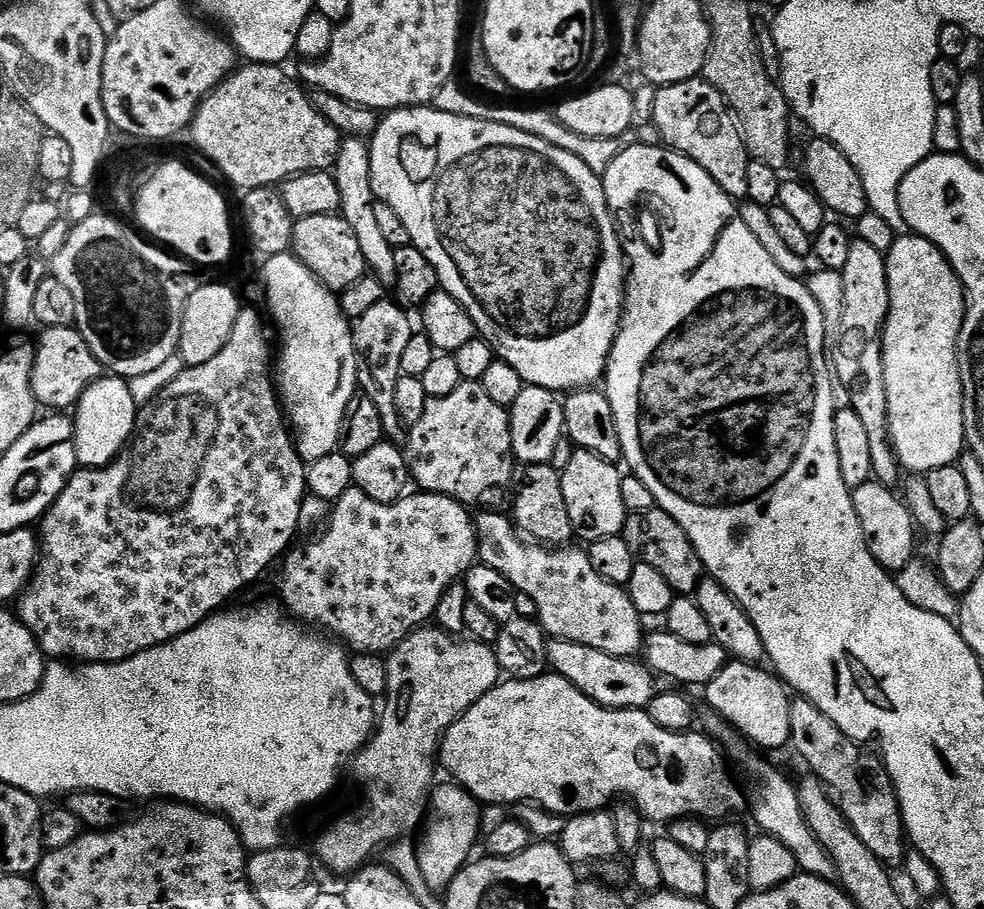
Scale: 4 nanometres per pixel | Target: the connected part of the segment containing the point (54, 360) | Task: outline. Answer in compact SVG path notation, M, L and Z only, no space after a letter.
M45 327L40 341L35 341L36 361L32 364L32 392L37 405L44 410L72 410L82 398L82 394L94 381L101 379L102 365L86 346L82 334L75 327Z

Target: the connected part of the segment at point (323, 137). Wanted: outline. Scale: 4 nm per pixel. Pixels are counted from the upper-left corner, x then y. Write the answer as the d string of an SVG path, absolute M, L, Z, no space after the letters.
M248 62L243 66L229 74L196 109L190 125L193 142L240 190L279 186L302 172L331 169L342 134L300 93L301 85L274 64Z

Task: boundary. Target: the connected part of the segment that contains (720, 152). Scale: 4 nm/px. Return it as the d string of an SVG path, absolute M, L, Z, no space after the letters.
M703 78L665 84L657 87L655 92L652 120L664 139L661 141L673 152L680 152L698 162L698 166L702 166L702 170L706 170L706 174L710 174L710 178L714 178L717 186L733 201L743 201L748 195L746 170L750 157L724 95Z

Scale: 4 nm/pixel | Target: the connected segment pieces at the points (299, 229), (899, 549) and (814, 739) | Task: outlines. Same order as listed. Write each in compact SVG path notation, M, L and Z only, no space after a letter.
M318 214L296 220L292 226L291 251L325 287L336 294L350 287L366 272L366 265L362 258L362 246L358 246L358 238L354 230L350 230L350 222L346 222L339 214L330 216Z
M869 482L851 489L854 510L858 514L858 522L864 531L870 554L874 554L874 558L882 567L897 574L917 555L918 529L903 499L892 492L895 491L889 485L879 482Z
M803 698L793 699L790 706L790 734L792 735L791 751L796 751L808 763L807 771L824 783L832 801L842 810L842 814L850 822L858 838L862 838L866 850L870 850L870 854L874 854L886 866L903 865L906 855L904 816L900 813L900 799L896 796L896 787L892 785L892 779L888 776L883 759L876 754L871 756L864 749L867 747L861 746L846 734L842 734L842 730L838 730L838 726L834 726L834 722L830 722L830 718L826 718L826 714L822 714L822 710L814 706L814 702Z

